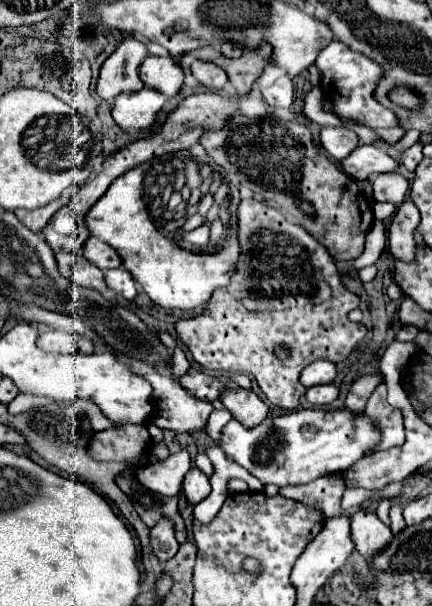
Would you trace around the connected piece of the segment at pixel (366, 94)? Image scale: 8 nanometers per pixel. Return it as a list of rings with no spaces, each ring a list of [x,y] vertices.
[[[333,41],[333,43],[329,43],[329,47],[321,49],[321,55],[317,55],[315,65],[321,71],[323,93],[329,99],[335,113],[339,113],[341,117],[357,119],[361,125],[367,125],[371,129],[397,127],[397,119],[395,119],[393,111],[385,109],[373,97],[377,81],[381,79],[381,67],[375,61],[367,59],[361,53],[351,51],[347,45],[339,43],[339,41]]]

